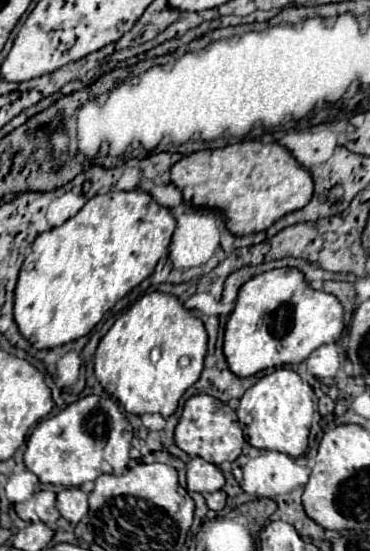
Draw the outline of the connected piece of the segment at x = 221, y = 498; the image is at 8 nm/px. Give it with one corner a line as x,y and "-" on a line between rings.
222,490
212,492
212,494
206,496
206,502
208,502
208,508
210,510
222,510
224,504
226,504
226,494

